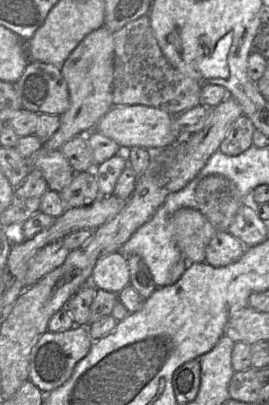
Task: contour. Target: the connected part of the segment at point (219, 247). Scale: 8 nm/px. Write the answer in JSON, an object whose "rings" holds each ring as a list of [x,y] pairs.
{"rings":[[[216,231],[205,250],[205,262],[223,267],[239,260],[247,247],[228,231]]]}

